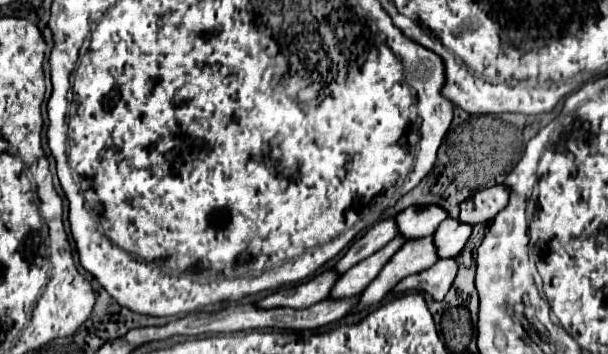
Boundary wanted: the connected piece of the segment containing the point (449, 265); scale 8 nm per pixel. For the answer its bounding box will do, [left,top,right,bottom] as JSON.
[394,257,458,301]

